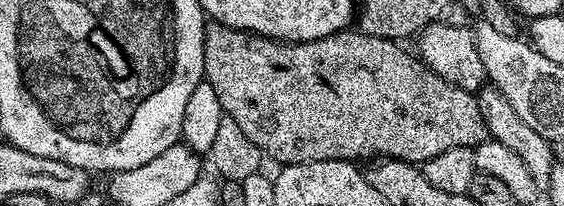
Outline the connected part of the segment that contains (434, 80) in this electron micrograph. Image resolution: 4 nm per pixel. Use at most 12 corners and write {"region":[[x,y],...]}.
{"region":[[213,20],[204,78],[267,159],[421,164],[480,104],[397,41]]}

